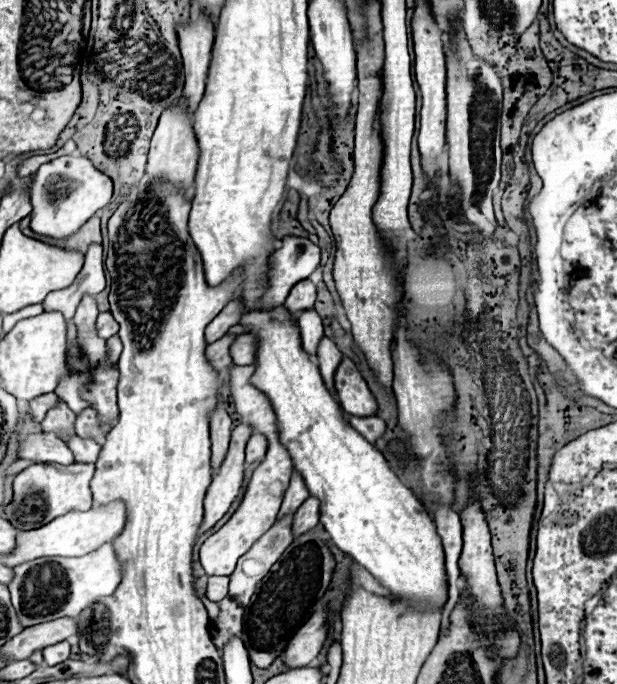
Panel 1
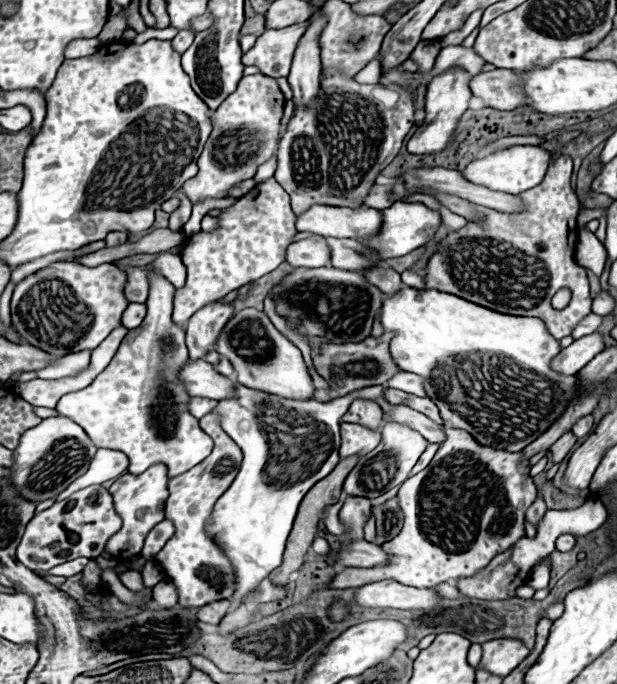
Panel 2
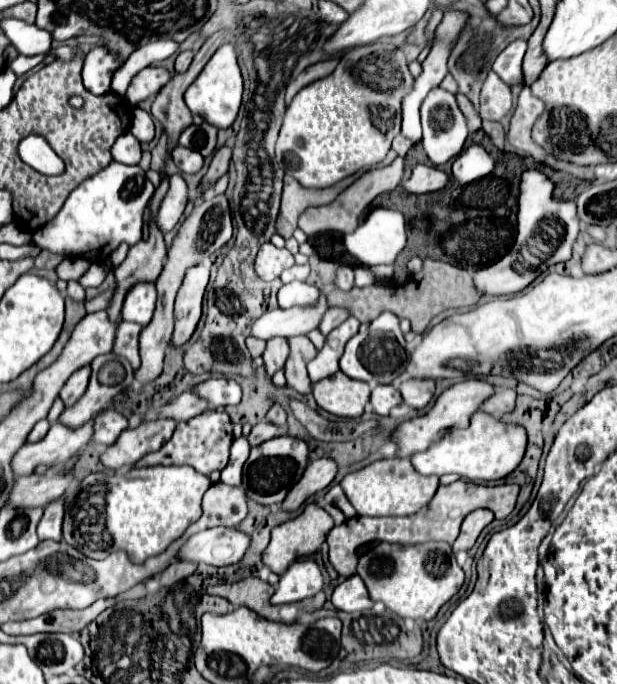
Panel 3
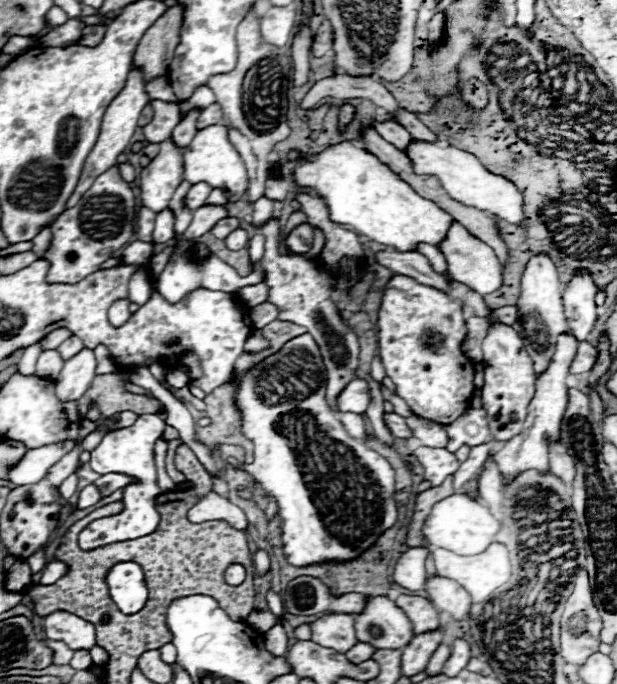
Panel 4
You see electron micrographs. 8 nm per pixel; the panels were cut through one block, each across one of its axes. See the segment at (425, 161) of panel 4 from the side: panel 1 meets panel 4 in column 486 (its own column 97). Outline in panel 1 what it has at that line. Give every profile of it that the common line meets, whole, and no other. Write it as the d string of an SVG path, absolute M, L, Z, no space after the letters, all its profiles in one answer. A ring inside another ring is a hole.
M62 156L42 164L32 174L28 194L32 202L30 228L36 234L60 240L76 234L82 224L86 224L100 208L104 208L110 202L112 180L98 172L88 158Z

